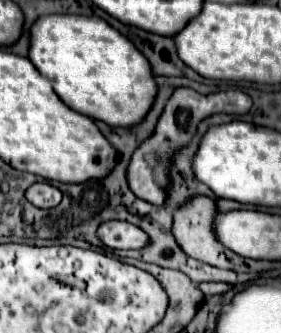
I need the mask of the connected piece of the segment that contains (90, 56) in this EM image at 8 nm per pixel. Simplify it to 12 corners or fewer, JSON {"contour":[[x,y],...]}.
{"contour":[[40,16],[28,58],[72,110],[138,124],[148,60],[98,16]]}

